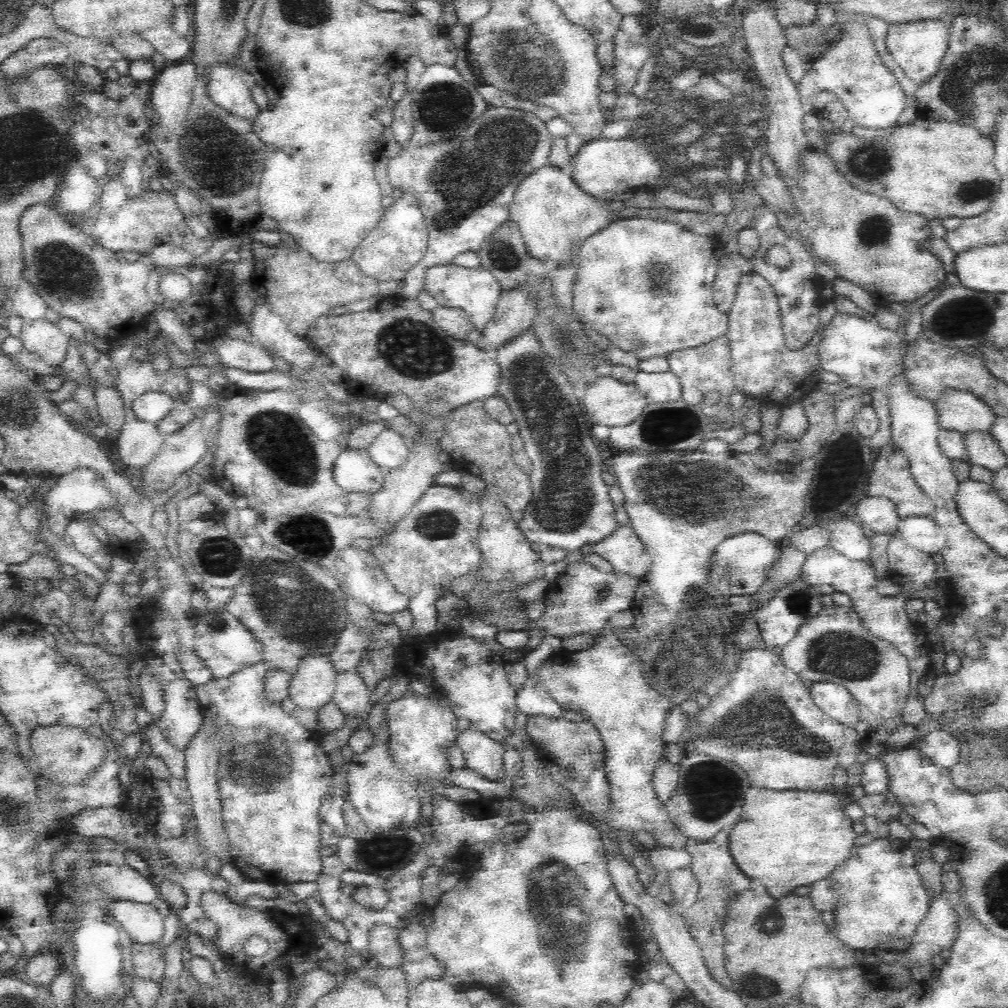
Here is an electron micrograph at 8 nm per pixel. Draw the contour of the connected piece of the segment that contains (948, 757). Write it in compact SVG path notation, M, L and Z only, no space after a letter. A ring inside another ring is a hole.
M936 730L936 732L928 732L924 738L920 738L920 746L918 746L926 758L930 758L936 766L942 766L946 770L950 770L952 766L958 764L960 760L960 750L962 744L954 738L952 732L946 730Z

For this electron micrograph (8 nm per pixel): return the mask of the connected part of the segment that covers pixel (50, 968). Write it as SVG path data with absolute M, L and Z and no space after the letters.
M42 950L42 952L34 954L32 958L28 958L28 962L24 966L22 978L26 978L30 984L50 988L52 986L52 980L58 974L60 974L58 956L52 954L52 952L48 952L48 950Z

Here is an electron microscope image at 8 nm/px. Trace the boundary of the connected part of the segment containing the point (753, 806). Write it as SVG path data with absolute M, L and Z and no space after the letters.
M754 786L746 792L740 820L728 830L728 838L738 870L750 878L760 878L760 886L766 888L772 898L784 898L798 886L812 886L816 880L828 878L836 866L850 858L848 852L854 848L858 834L852 828L852 818L846 818L846 810L832 790L768 790Z

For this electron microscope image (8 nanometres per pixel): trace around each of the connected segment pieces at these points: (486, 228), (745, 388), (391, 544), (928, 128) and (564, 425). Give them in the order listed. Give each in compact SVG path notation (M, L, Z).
M488 106L488 110L454 140L434 142L422 148L406 144L396 158L390 158L388 178L392 190L416 198L430 232L426 256L412 266L404 278L406 298L416 300L420 296L430 268L452 264L454 258L464 252L476 252L496 230L510 222L514 190L526 174L550 166L554 140L556 138L548 134L548 126L536 116L522 110Z
M744 274L738 284L738 294L728 310L728 330L724 334L730 342L732 376L736 392L746 398L760 400L760 404L770 406L790 406L800 404L812 390L820 388L822 366L820 354L812 348L788 348L782 328L782 312L778 296L766 278L760 274Z
M430 486L408 510L408 514L392 526L390 534L372 540L372 554L388 574L388 582L398 594L410 600L422 592L426 584L446 590L452 588L454 578L476 574L482 562L478 532L482 526L482 500L466 492L462 486Z
M916 118L912 124L906 126L894 126L894 132L882 140L876 138L874 142L866 144L866 140L854 136L852 132L830 132L826 134L828 148L824 150L834 164L836 172L842 174L846 182L850 182L854 188L862 192L870 192L882 198L888 198L896 208L910 212L910 214L922 214L926 220L934 218L972 218L980 216L984 210L990 208L996 194L1000 192L1002 178L996 172L994 166L994 140L992 136L982 136L976 128L964 126L960 122L946 122L946 120L930 120L930 118Z
M524 332L522 336L498 348L498 364L502 370L498 396L508 402L514 414L514 422L520 426L520 436L524 440L526 454L532 460L532 470L528 472L532 498L524 510L524 518L518 522L520 532L526 536L526 540L534 544L556 546L568 552L580 550L584 544L596 546L598 542L614 534L618 522L616 522L616 510L608 496L610 486L602 480L602 470L600 470L602 458L600 452L596 450L598 440L592 436L590 422L582 410L582 404L578 402L580 394L576 386L570 384L560 366L556 366L550 360L550 356L542 352L542 346L538 344L532 332Z

